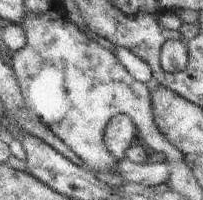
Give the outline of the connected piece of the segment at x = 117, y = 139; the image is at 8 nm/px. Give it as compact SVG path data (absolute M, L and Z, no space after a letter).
M115 115L103 129L103 145L113 159L123 159L125 149L137 141L137 130L128 115Z

